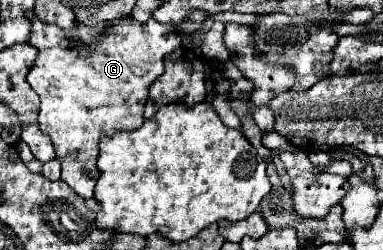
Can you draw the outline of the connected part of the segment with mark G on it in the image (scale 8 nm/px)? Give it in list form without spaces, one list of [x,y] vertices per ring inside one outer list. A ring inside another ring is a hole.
[[[34,18],[28,36],[28,42],[38,50],[26,82],[42,102],[38,114],[40,130],[54,144],[56,158],[62,164],[62,180],[84,199],[94,196],[100,136],[136,130],[144,124],[142,114],[148,90],[164,72],[164,58],[182,46],[182,36],[176,28],[164,26],[154,18],[148,22],[120,18],[110,24],[94,28],[78,24],[62,30]]]

